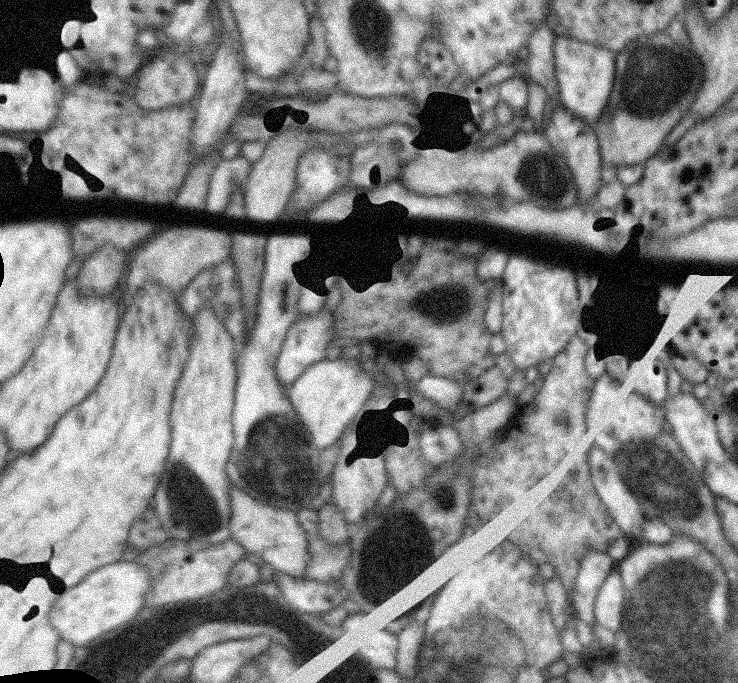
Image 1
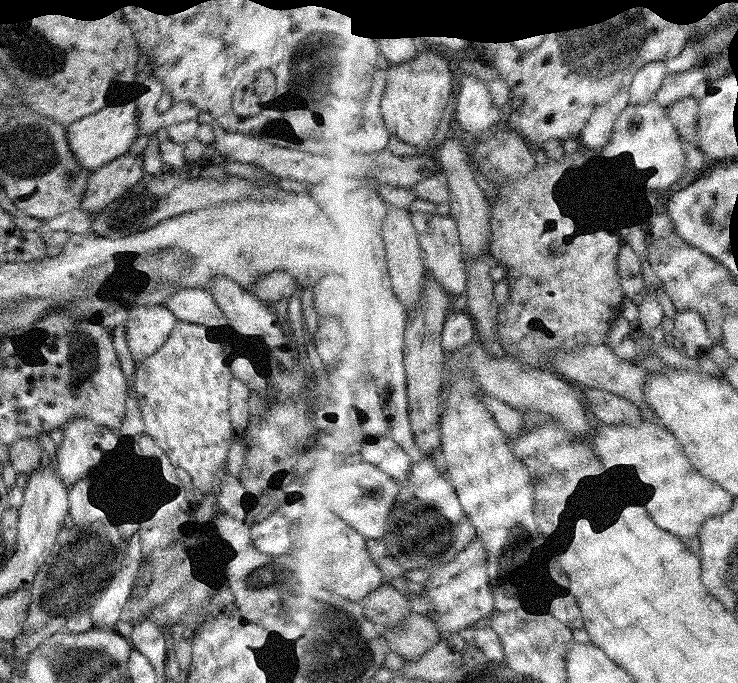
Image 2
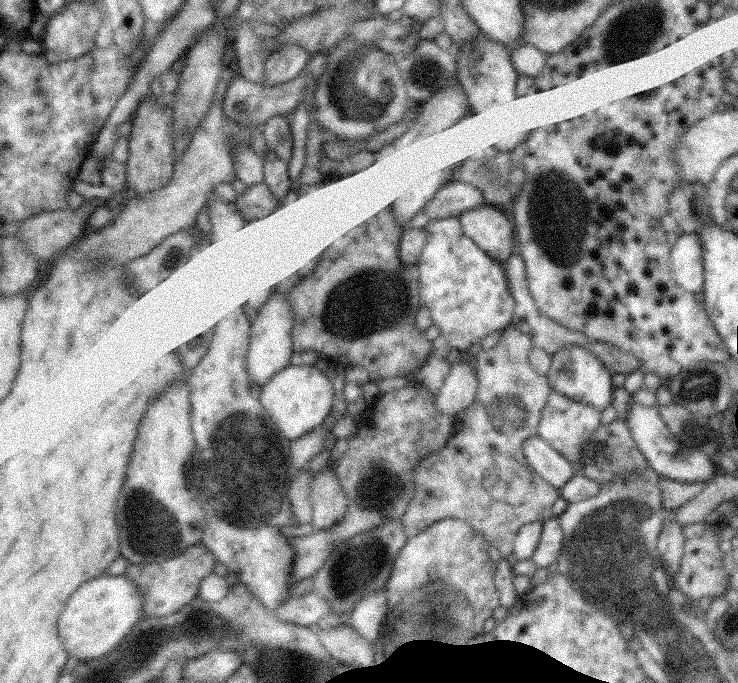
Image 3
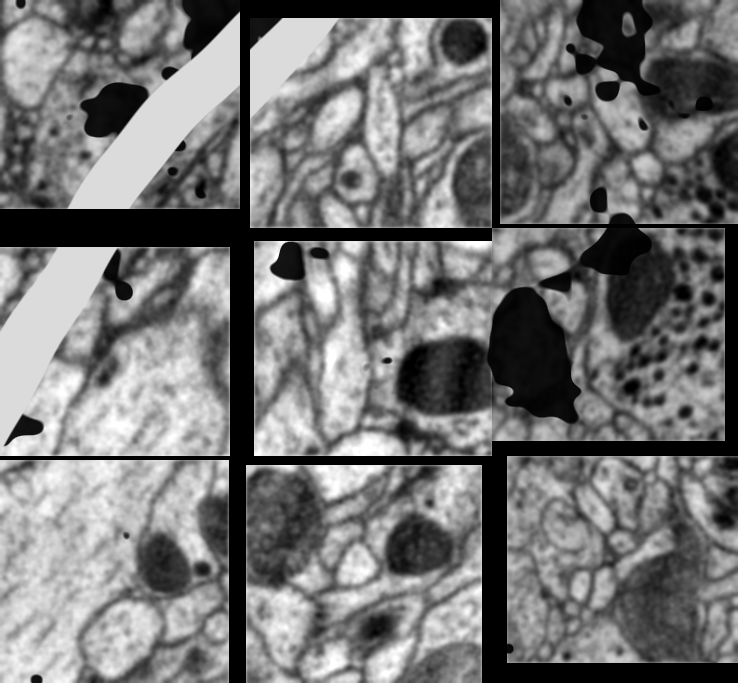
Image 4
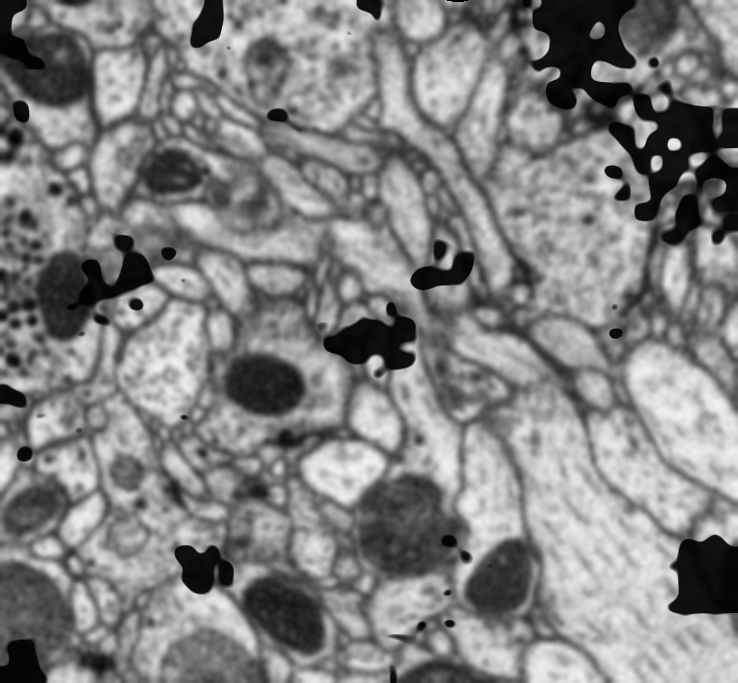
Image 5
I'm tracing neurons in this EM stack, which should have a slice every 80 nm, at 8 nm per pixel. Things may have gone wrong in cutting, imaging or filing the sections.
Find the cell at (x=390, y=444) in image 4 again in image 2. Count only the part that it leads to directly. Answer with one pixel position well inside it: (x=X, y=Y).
(x=363, y=496)

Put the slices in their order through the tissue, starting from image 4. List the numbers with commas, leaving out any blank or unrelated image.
4, 3, 5, 1, 2

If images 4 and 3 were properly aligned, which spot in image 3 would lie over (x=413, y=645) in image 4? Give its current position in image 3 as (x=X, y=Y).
(x=392, y=585)

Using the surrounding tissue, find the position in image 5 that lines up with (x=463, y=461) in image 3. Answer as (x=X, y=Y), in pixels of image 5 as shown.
(x=168, y=520)

